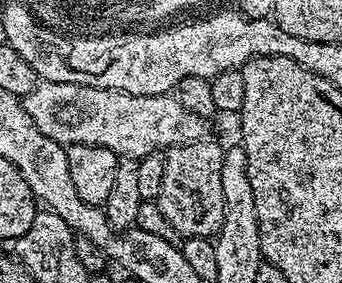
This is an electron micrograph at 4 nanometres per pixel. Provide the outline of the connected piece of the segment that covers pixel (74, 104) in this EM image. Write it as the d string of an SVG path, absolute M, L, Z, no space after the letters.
M39 81L35 90L28 97L22 98L25 111L29 119L49 139L58 145L96 145L105 147L109 151L119 154L120 158L134 157L136 159L166 151L172 145L184 145L190 141L202 141L208 122L191 113L183 106L178 97L162 93L161 95L129 95L112 89L101 87L85 87L73 83L53 83L52 81Z

